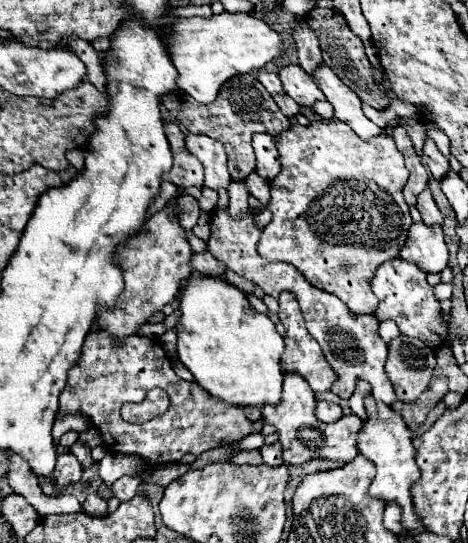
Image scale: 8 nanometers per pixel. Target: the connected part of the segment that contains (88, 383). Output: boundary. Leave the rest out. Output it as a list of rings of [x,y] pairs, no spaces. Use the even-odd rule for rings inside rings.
[[[89,333],[81,357],[67,373],[67,385],[59,397],[59,413],[83,413],[103,435],[103,443],[111,453],[137,455],[151,467],[177,463],[185,453],[201,455],[221,443],[237,443],[251,435],[253,423],[245,417],[243,407],[235,407],[207,395],[197,383],[183,381],[175,375],[161,345],[149,337],[129,335],[123,343],[111,341],[109,333]],[[153,387],[161,387],[169,395],[169,409],[141,425],[121,419],[123,403],[139,403]]]

